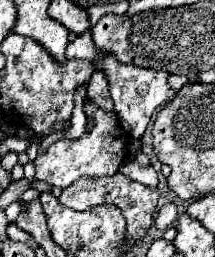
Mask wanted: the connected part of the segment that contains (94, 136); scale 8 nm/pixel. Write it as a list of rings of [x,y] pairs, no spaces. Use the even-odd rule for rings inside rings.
[[[86,98],[84,102],[86,118],[92,120],[92,130],[84,132],[76,140],[64,140],[54,142],[46,152],[44,160],[34,160],[36,166],[36,180],[44,180],[58,188],[68,188],[78,178],[104,178],[118,172],[122,162],[128,158],[128,142],[116,142],[116,136],[122,136],[124,130],[118,124],[118,118],[114,112],[106,112],[96,108],[96,102]]]

